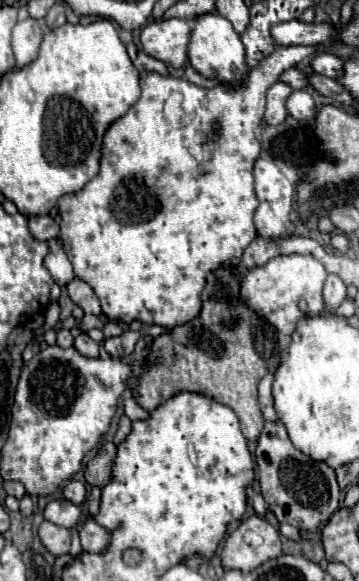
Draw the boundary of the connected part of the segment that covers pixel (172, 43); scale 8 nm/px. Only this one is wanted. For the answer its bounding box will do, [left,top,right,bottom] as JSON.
[138,19,190,67]

